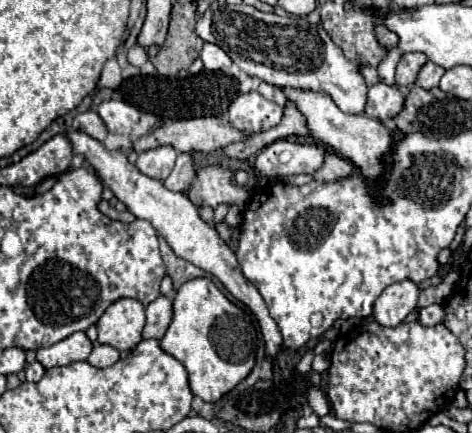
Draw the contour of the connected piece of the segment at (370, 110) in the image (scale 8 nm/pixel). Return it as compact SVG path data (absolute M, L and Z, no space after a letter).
M384 82L368 86L368 102L364 114L376 120L392 118L402 110L404 94L396 86L388 86Z

